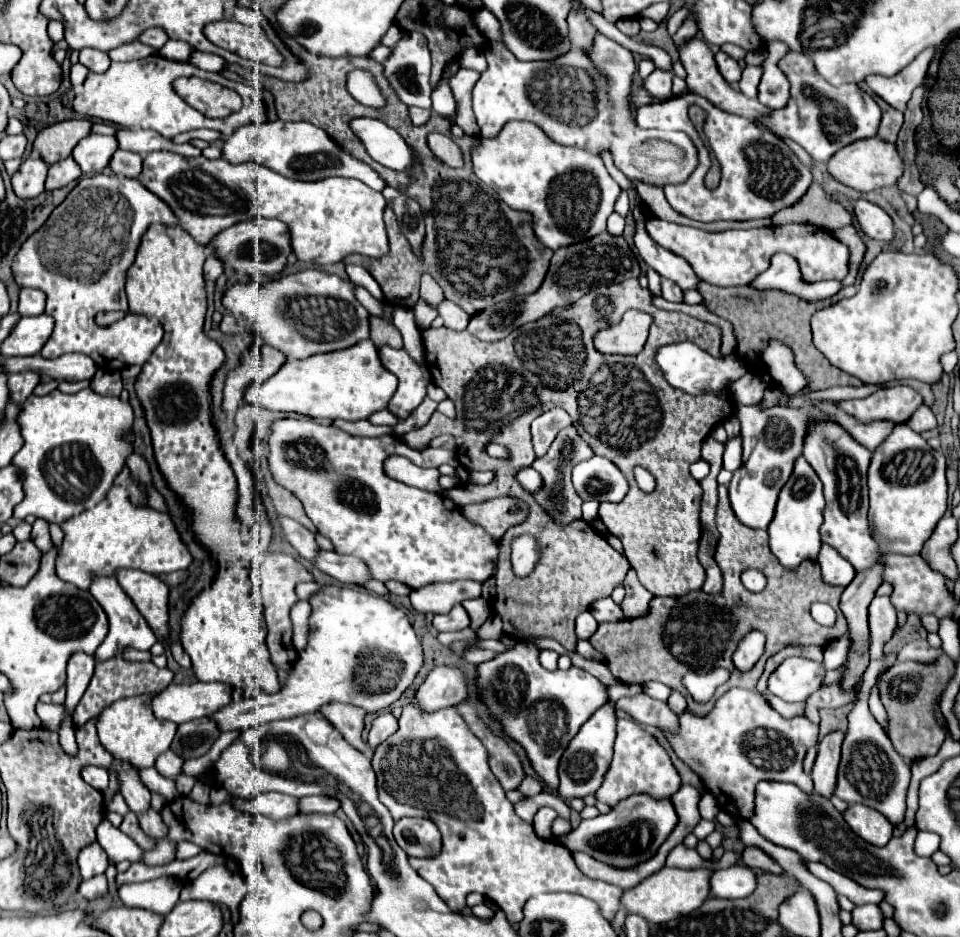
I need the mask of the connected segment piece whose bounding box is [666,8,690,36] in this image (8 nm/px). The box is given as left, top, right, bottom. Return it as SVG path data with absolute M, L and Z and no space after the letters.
M680 8L678 12L674 12L667 20L667 30L668 33L673 36L676 34L676 30L680 28L680 24L690 16L690 10L688 8Z

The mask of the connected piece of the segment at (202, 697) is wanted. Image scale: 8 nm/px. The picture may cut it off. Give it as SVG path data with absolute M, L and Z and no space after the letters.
M194 682L194 684L170 684L166 690L152 696L148 706L158 720L184 724L186 720L210 716L212 712L220 710L232 700L236 700L236 696L226 684Z

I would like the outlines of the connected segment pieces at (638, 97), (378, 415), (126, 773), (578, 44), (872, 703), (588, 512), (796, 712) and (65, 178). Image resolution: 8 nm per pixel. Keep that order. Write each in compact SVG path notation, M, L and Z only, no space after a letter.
M644 86L636 88L636 90L630 94L630 102L632 102L632 106L634 106L636 110L642 108L642 106L648 106L648 104L658 104L658 100L654 100L654 96L650 96L650 94L644 90Z
M384 408L384 410L374 412L368 420L370 420L372 424L386 424L386 426L394 426L394 424L398 422L398 418L396 418L392 412L388 412L386 408Z
M116 760L116 770L120 772L120 780L122 780L122 788L120 794L124 796L128 808L134 814L142 814L146 812L146 808L150 808L150 792L146 790L146 786L138 780L138 772L134 766L118 762Z
M572 10L568 14L568 36L570 36L570 44L572 48L580 48L580 50L588 50L594 44L594 26L588 22L588 18L578 12Z
M877 681L872 687L870 693L869 708L873 716L876 718L876 720L880 723L880 725L884 728L885 732L887 733L887 714L880 700Z
M598 500L584 502L584 504L582 504L582 510L584 510L584 516L582 516L582 520L586 520L586 522L592 522L594 518L598 518L598 506L600 506L600 502L598 502Z
M764 692L764 696L766 696L768 704L770 704L782 718L796 718L796 716L800 716L800 714L804 712L804 702L800 702L800 704L788 704L788 702L780 700L778 696L774 696L774 694L770 694L770 692Z
M64 158L50 166L48 178L46 178L46 190L64 188L70 182L76 182L80 176L82 176L82 170L78 168L78 164L72 158Z

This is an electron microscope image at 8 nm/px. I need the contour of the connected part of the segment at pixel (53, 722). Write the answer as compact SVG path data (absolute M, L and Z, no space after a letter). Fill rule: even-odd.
M44 702L36 704L36 714L42 720L42 728L46 728L50 732L58 732L62 722L68 716L64 704L44 704Z

